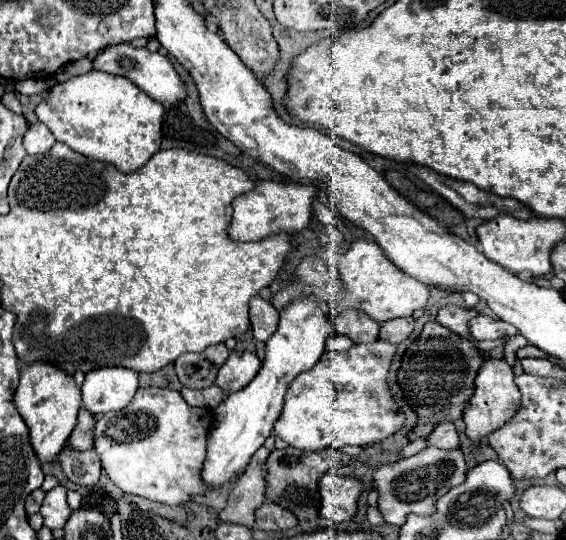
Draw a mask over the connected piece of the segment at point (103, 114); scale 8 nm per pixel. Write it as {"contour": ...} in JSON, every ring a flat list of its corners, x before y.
{"contour":[[91,70,55,84,47,98,35,108,35,114,53,132,57,142,89,158,111,162,121,172,135,172,159,150,165,108,143,90,135,88,131,80]]}

